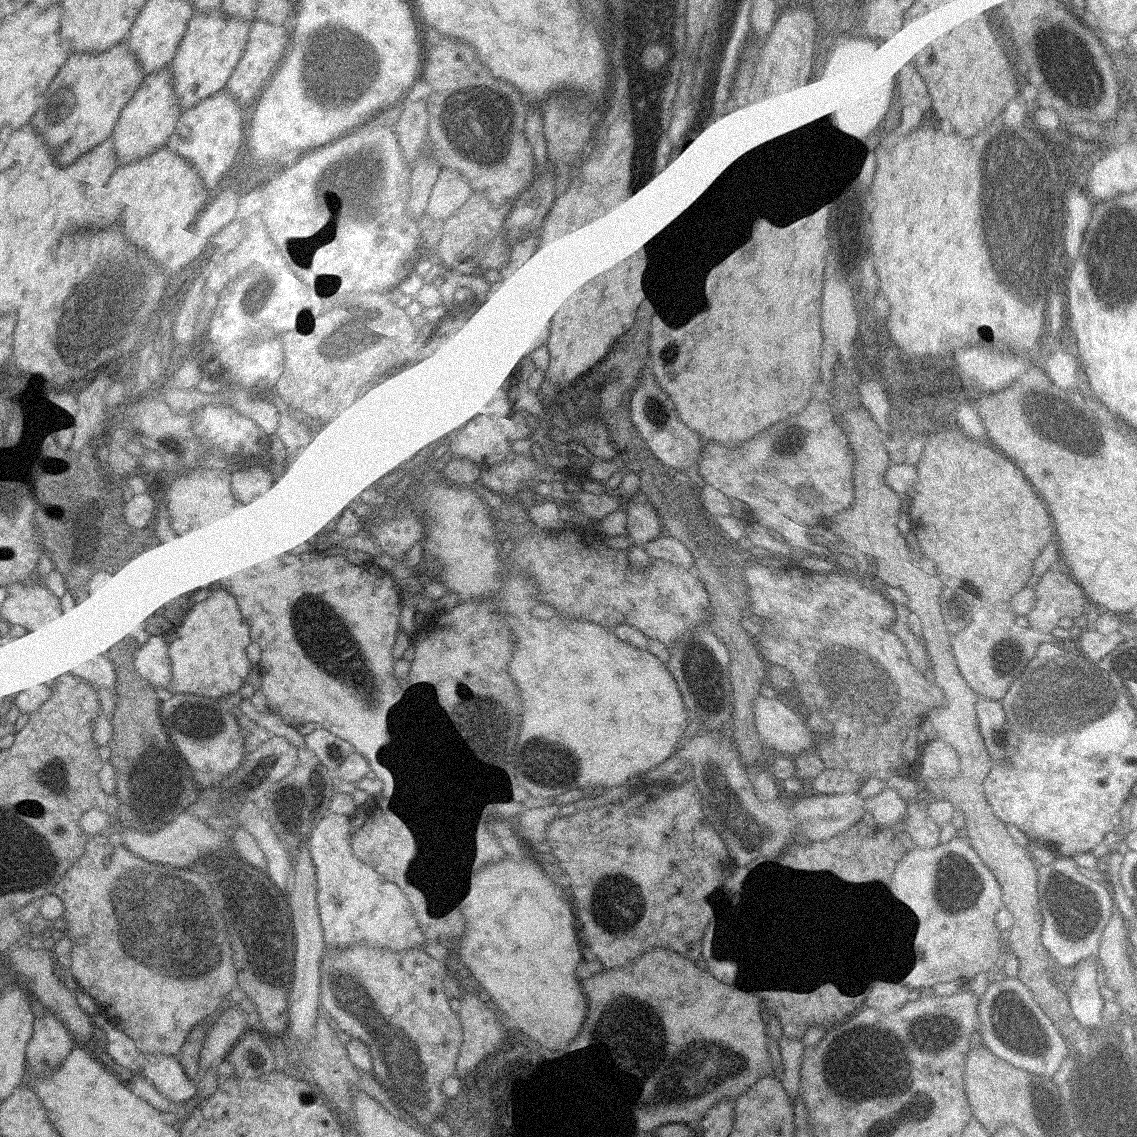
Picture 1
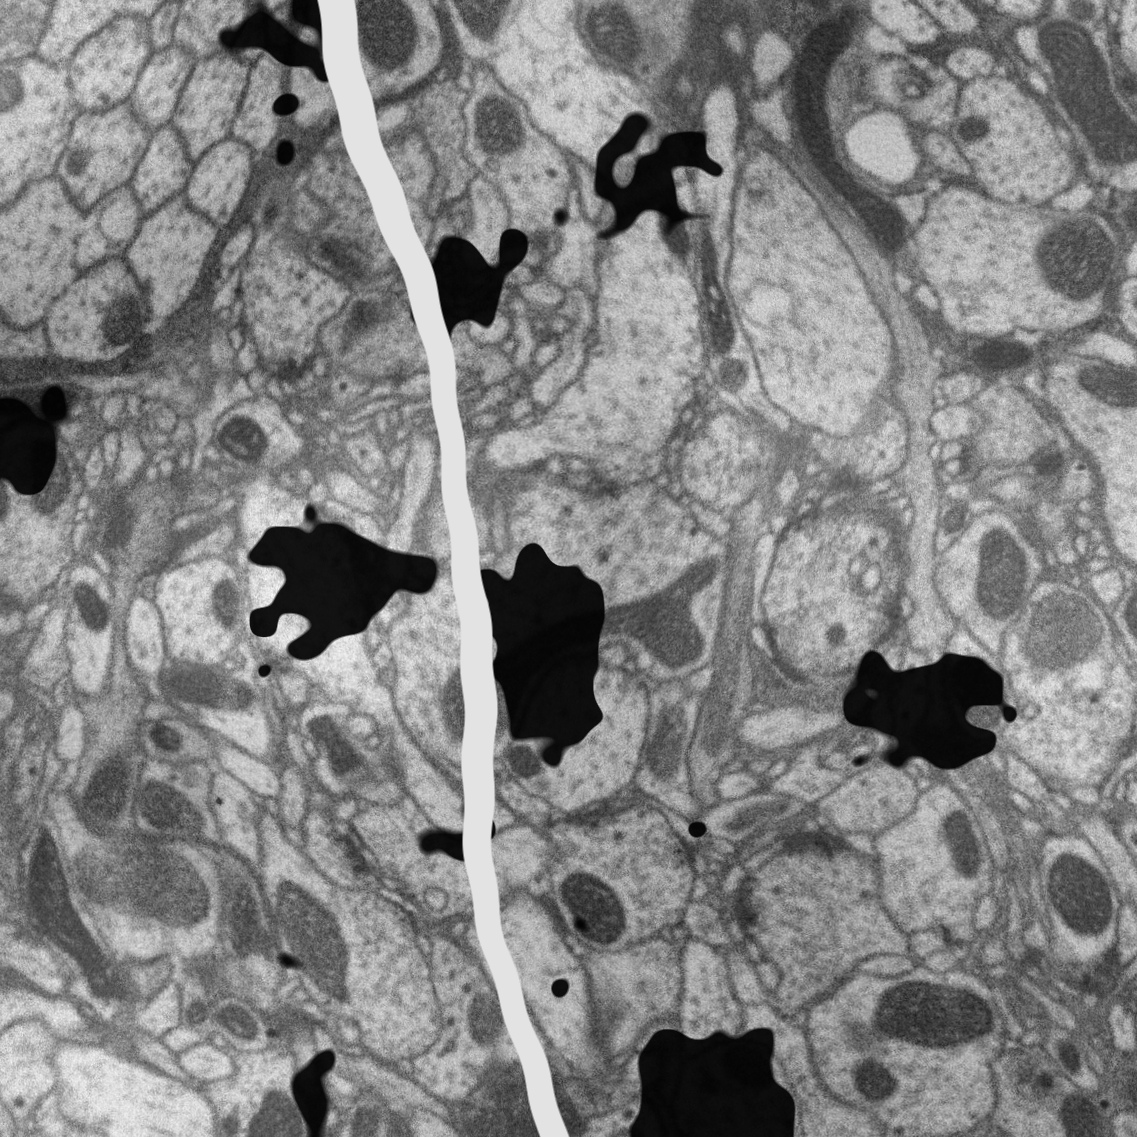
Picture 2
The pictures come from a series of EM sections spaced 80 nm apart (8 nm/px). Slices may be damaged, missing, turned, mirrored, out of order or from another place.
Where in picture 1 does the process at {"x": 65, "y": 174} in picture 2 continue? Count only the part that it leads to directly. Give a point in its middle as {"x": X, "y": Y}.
{"x": 83, "y": 110}

